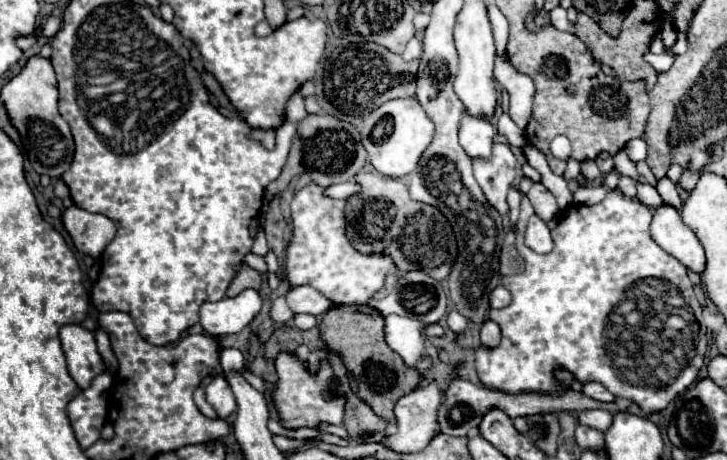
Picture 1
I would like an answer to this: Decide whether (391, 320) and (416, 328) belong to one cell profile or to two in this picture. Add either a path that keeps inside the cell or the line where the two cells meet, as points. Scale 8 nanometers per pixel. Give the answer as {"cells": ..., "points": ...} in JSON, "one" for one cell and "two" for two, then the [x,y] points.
{"cells":"one","points":[[403,324]]}

